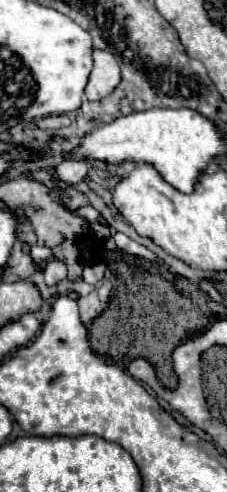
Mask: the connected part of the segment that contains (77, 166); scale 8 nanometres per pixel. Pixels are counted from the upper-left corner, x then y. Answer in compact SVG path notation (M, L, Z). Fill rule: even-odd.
M63 160L63 162L57 164L55 172L57 172L57 176L59 176L65 184L77 186L79 182L83 182L83 180L87 178L89 168L87 168L87 164L85 164L83 160Z

